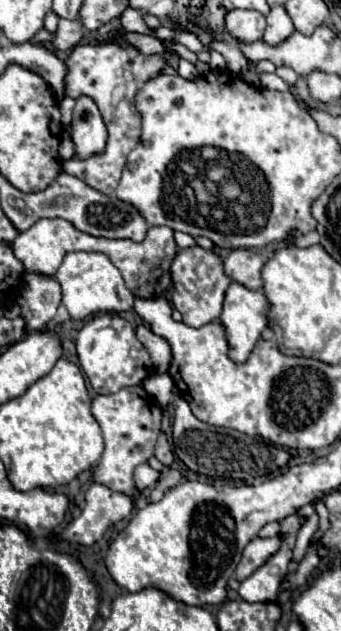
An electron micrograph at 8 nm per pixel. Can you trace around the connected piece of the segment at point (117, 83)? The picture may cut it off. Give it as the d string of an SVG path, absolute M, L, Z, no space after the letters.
M108 38L98 44L78 44L70 52L70 56L66 58L66 64L70 66L70 82L66 82L66 94L72 98L78 98L78 96L94 98L110 134L102 152L88 158L72 158L64 162L62 164L64 172L76 178L82 178L88 186L94 186L96 190L108 196L114 194L120 182L122 170L126 166L126 158L140 142L142 116L136 108L134 98L148 80L156 78L170 64L170 58L172 58L170 52L146 56L132 44L120 44L118 38Z

